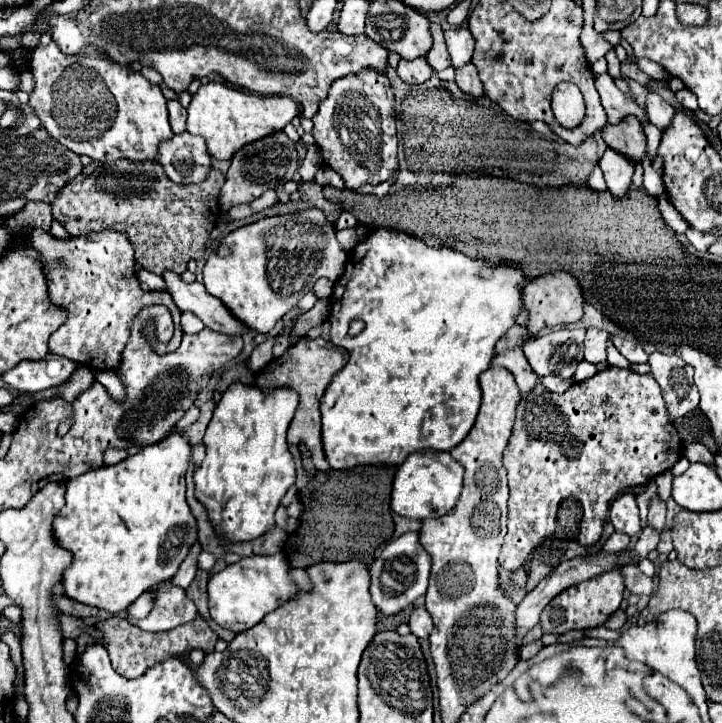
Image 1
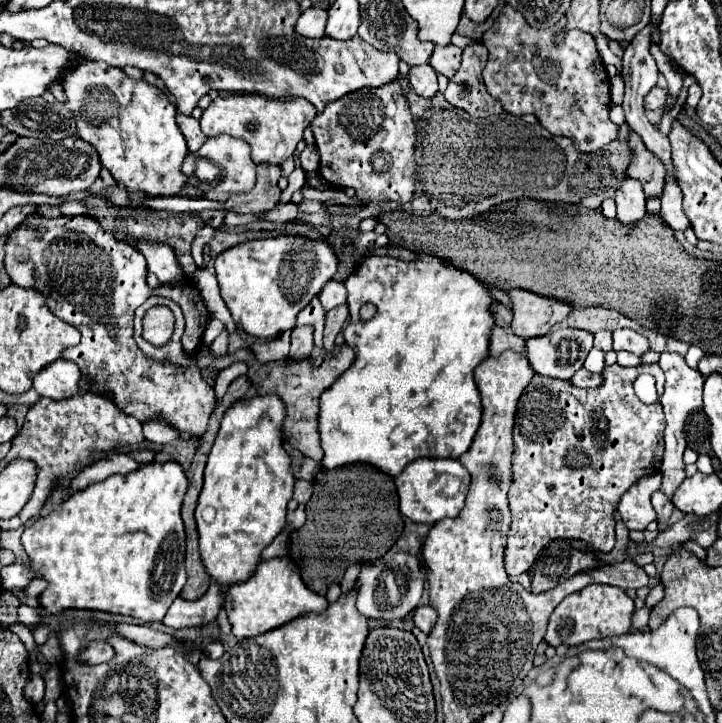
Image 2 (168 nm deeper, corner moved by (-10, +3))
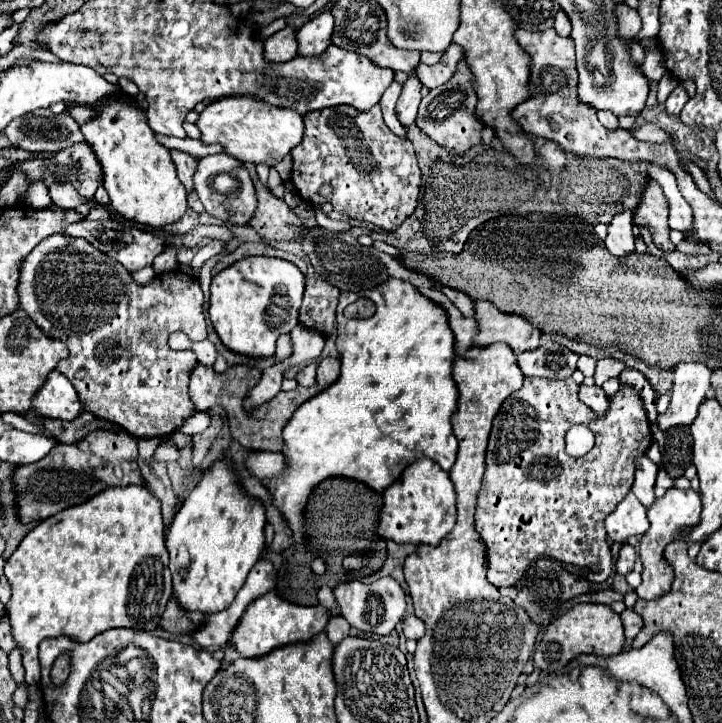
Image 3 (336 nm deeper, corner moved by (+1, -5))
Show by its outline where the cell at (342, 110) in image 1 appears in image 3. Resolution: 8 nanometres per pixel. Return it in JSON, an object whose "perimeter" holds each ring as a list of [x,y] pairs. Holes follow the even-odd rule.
{"perimeter":[[[379,104],[373,106],[369,112],[359,112],[353,116],[351,106],[333,106],[315,110],[303,116],[305,118],[305,136],[299,146],[291,150],[293,168],[291,168],[291,182],[297,194],[309,204],[325,204],[331,202],[333,210],[347,214],[359,222],[371,222],[383,230],[397,230],[405,218],[409,218],[417,208],[417,198],[421,190],[421,170],[417,166],[413,144],[395,136],[387,124],[383,122]],[[323,184],[333,186],[333,194],[323,198],[319,188]]]}

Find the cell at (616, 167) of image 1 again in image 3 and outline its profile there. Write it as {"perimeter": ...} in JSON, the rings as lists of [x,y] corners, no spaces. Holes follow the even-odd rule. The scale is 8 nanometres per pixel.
{"perimeter":[[[629,212],[617,214],[609,224],[609,234],[605,238],[607,250],[617,256],[625,258],[635,252],[635,238],[633,238],[633,218]]]}

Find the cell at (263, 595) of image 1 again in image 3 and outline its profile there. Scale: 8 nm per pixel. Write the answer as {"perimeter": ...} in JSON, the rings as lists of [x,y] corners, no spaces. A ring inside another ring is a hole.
{"perimeter":[[[269,592],[255,602],[249,604],[249,608],[243,612],[237,628],[233,630],[233,642],[235,650],[243,658],[261,658],[267,656],[271,650],[287,646],[287,644],[297,644],[297,642],[309,642],[313,636],[321,634],[329,622],[329,610],[323,606],[297,606],[283,602],[277,598],[275,592]]]}

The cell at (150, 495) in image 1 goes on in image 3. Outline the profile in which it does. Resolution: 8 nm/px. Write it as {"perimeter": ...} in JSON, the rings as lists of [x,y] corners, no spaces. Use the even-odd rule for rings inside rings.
{"perimeter":[[[125,486],[125,488],[113,488],[105,490],[105,494],[97,494],[97,498],[83,502],[81,506],[73,506],[69,510],[63,510],[61,514],[55,514],[53,518],[47,518],[45,522],[39,522],[19,544],[19,548],[13,552],[13,556],[5,564],[5,576],[11,582],[13,594],[7,602],[7,616],[11,622],[11,634],[15,638],[17,648],[21,650],[23,666],[25,666],[25,682],[27,684],[37,684],[39,682],[39,662],[37,659],[37,646],[45,638],[57,638],[57,636],[69,636],[75,642],[89,642],[93,636],[109,630],[109,628],[137,628],[137,630],[155,630],[159,626],[159,618],[167,606],[167,600],[171,596],[171,586],[169,586],[169,554],[163,544],[165,536],[165,524],[161,518],[161,502],[153,496],[153,492],[145,486]]]}

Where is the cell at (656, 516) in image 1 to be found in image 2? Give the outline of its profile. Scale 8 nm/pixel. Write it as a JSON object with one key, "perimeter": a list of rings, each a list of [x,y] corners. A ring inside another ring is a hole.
{"perimeter":[[[662,352],[660,354],[660,360],[662,360],[662,370],[664,370],[664,376],[666,376],[666,390],[660,398],[662,406],[664,406],[664,414],[666,414],[666,452],[664,452],[664,462],[662,462],[662,486],[660,486],[660,492],[664,492],[664,496],[672,498],[676,488],[682,484],[682,480],[686,478],[684,476],[684,462],[682,462],[682,452],[686,448],[686,438],[684,438],[684,424],[686,424],[686,418],[692,410],[698,410],[702,406],[702,386],[704,386],[704,376],[700,374],[700,370],[696,368],[690,368],[684,360],[684,356],[680,356],[678,352]]]}

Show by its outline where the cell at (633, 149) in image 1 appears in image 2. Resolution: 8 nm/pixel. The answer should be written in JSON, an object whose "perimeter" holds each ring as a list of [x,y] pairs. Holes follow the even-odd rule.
{"perimeter":[[[634,130],[628,132],[628,148],[632,150],[632,162],[628,164],[628,176],[642,182],[646,196],[660,196],[662,186],[664,186],[664,176],[666,176],[666,170],[660,158],[648,152],[642,138],[638,138]]]}

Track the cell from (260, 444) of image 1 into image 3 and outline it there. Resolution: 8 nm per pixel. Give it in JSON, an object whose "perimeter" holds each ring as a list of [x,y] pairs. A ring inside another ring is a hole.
{"perimeter":[[[215,460],[209,470],[203,472],[201,482],[193,488],[181,510],[173,518],[167,534],[165,548],[169,552],[169,570],[173,576],[173,596],[181,610],[215,614],[231,606],[235,594],[245,584],[245,578],[265,546],[263,528],[267,524],[265,508],[255,498],[249,498],[237,484],[235,472],[227,460]]]}

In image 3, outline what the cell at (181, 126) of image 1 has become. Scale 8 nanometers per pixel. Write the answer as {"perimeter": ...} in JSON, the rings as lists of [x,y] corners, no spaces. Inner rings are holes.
{"perimeter":[[[171,152],[173,156],[173,162],[175,162],[175,168],[177,168],[177,178],[181,180],[181,184],[185,186],[187,190],[187,196],[193,192],[193,174],[197,170],[197,158],[193,158],[191,154],[185,154],[185,152]]]}

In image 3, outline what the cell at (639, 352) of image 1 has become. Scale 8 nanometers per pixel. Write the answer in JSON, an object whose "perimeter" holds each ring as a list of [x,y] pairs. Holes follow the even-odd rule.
{"perimeter":[[[603,358],[603,360],[599,360],[599,362],[597,362],[597,370],[595,370],[595,384],[601,386],[605,380],[619,376],[619,374],[623,372],[623,368],[625,368],[625,366],[623,366],[621,362],[613,360],[613,358]]]}

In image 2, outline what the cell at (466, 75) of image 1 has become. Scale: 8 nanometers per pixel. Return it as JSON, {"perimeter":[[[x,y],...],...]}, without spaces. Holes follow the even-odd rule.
{"perimeter":[[[478,42],[462,52],[462,64],[456,76],[450,78],[450,84],[444,92],[446,100],[464,108],[474,118],[486,118],[502,112],[502,104],[492,98],[482,80],[482,68],[486,64],[488,50]]]}

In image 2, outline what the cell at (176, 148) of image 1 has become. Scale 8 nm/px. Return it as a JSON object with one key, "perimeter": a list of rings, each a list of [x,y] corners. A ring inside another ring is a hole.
{"perimeter":[[[220,134],[220,136],[214,136],[214,138],[208,138],[204,142],[204,146],[198,150],[198,152],[188,152],[188,156],[184,158],[184,164],[182,164],[182,172],[188,176],[188,182],[196,188],[200,188],[202,192],[208,192],[208,190],[222,190],[222,192],[238,192],[242,194],[244,190],[250,190],[256,182],[256,164],[252,162],[250,158],[250,146],[244,144],[242,140],[236,140],[232,136],[226,136],[226,134]],[[198,158],[206,158],[206,160],[212,160],[214,164],[218,164],[222,168],[222,176],[212,184],[212,182],[200,182],[196,176],[194,176],[194,170],[196,170],[196,160]]]}

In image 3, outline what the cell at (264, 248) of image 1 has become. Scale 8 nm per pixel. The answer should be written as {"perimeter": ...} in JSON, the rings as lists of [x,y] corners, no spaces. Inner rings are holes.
{"perimeter":[[[265,256],[243,258],[213,276],[209,320],[231,352],[249,358],[271,358],[275,356],[277,338],[289,334],[299,324],[297,316],[303,290],[305,276],[295,264]]]}

